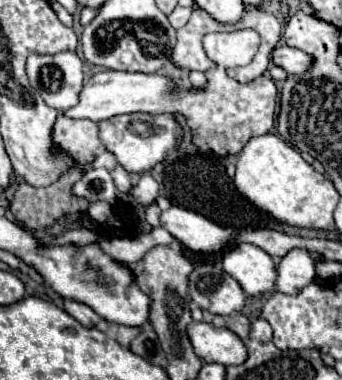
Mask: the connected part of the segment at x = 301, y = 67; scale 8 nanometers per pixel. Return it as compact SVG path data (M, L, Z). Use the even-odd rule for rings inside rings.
M287 44L277 46L271 52L271 60L275 66L281 66L287 74L303 74L307 70L307 66L311 64L311 56L307 56L301 50L289 48Z

